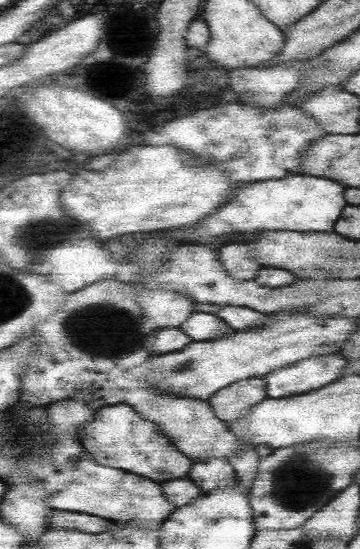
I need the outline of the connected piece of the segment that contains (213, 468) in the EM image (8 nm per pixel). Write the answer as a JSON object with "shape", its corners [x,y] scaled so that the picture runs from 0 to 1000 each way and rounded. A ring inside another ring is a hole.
{"shape":[[[575,836],[536,843],[536,854],[519,865],[531,876],[542,876],[564,898],[619,891],[619,887],[647,887],[658,876],[653,851],[631,843],[625,836]]]}

